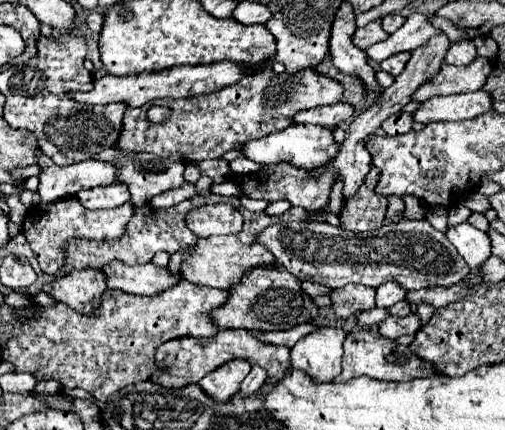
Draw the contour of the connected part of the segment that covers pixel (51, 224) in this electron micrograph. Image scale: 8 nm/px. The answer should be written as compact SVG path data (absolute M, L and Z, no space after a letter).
M64 197L58 201L52 201L50 205L36 205L28 211L22 229L24 235L36 253L36 259L40 263L40 269L46 275L56 277L64 269L64 257L66 257L66 245L70 245L72 239L92 239L92 241L104 241L104 239L118 239L122 233L126 233L126 225L130 217L134 215L134 205L128 201L116 209L106 211L90 211L82 207L74 197Z

